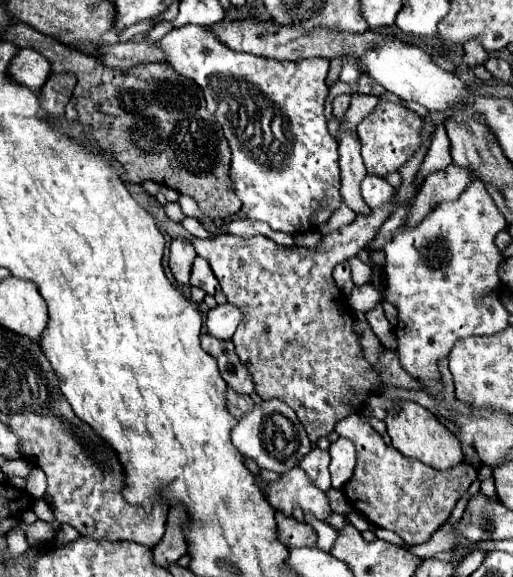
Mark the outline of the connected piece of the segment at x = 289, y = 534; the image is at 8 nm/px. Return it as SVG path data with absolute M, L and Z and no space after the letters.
M276 512L276 524L278 524L278 536L288 548L298 548L298 546L308 546L316 548L318 534L312 526L298 522L290 516L284 516L282 512Z

